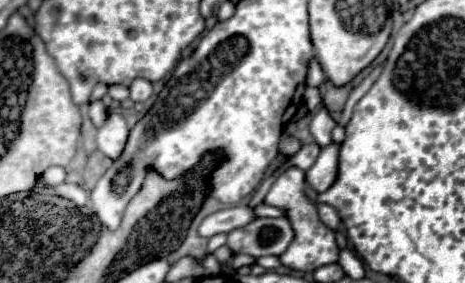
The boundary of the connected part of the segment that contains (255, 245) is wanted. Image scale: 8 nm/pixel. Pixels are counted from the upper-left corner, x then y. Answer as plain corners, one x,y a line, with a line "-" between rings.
285,217
279,219
255,219
245,227
233,229
227,235
227,247
233,253
245,253
253,257
281,255
293,239
293,229

